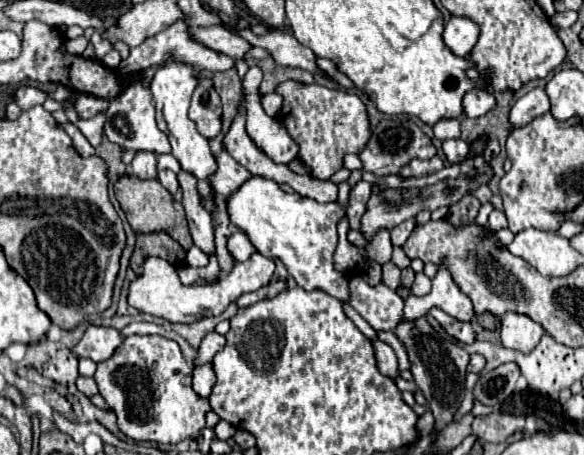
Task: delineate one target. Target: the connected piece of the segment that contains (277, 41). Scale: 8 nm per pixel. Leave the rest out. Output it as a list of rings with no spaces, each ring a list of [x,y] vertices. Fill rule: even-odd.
[[[251,29],[237,31],[237,33],[241,37],[245,37],[251,45],[267,49],[279,65],[299,67],[299,69],[305,69],[305,71],[311,71],[311,73],[321,73],[317,69],[313,51],[309,51],[307,47],[297,43],[297,39],[289,33],[267,33],[267,35],[261,35],[261,37],[255,35]]]

